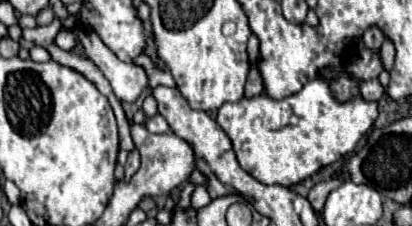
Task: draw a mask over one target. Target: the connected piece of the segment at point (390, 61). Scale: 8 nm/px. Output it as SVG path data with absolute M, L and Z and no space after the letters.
M385 38L380 49L380 55L382 58L382 65L384 70L390 72L395 61L395 48L390 39Z

